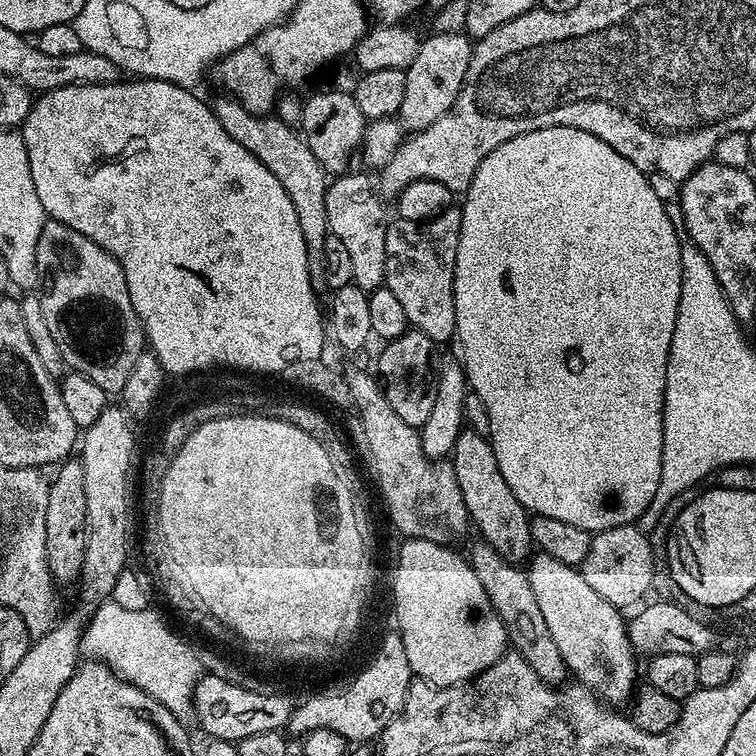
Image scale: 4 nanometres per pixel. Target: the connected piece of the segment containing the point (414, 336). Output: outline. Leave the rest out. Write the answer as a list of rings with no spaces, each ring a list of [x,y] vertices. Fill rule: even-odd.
[[[409,330],[398,338],[387,341],[381,348],[384,349],[376,360],[375,371],[383,387],[386,402],[390,402],[390,410],[394,410],[394,414],[398,414],[402,422],[420,429],[426,422],[426,418],[430,418],[436,393],[434,360],[433,364],[431,360],[434,351],[432,340],[426,338],[426,334]]]

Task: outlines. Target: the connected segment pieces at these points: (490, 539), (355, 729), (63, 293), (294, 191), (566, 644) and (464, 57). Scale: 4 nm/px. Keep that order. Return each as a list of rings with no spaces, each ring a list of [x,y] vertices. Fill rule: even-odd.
[[[461,431],[456,445],[452,447],[450,463],[454,466],[454,474],[458,478],[458,486],[462,490],[462,498],[466,502],[471,527],[475,531],[476,528],[480,531],[477,532],[479,539],[494,546],[494,550],[498,550],[498,554],[502,554],[502,558],[506,558],[511,564],[523,565],[534,552],[532,535],[528,525],[530,513],[527,508],[522,506],[522,502],[518,502],[518,498],[514,498],[514,490],[510,490],[510,486],[506,486],[506,478],[502,478],[502,470],[498,470],[498,458],[494,458],[492,441],[483,432]]]
[[[386,642],[386,649],[381,653],[381,657],[368,667],[368,672],[353,675],[346,690],[317,691],[297,703],[293,707],[292,716],[288,719],[287,731],[307,734],[314,730],[329,728],[342,734],[350,742],[375,741],[378,733],[387,728],[388,723],[402,710],[408,688],[412,685],[414,677],[410,664],[402,660],[405,656],[406,650],[401,643]]]
[[[53,219],[42,226],[36,265],[45,287],[40,296],[42,315],[65,365],[86,374],[104,392],[120,394],[130,370],[134,370],[134,362],[146,348],[144,327],[130,302],[122,266],[96,242]]]
[[[223,98],[214,104],[218,122],[222,122],[222,130],[238,142],[238,146],[246,146],[278,182],[282,182],[282,190],[290,194],[290,202],[294,205],[294,214],[298,214],[298,227],[302,229],[302,238],[306,238],[308,251],[308,269],[310,282],[316,293],[326,289],[326,274],[324,273],[324,243],[330,234],[326,218],[326,190],[330,180],[323,166],[314,158],[310,146],[304,141],[303,135],[293,125],[281,120],[275,114],[257,114],[246,110],[238,101]]]
[[[543,554],[533,555],[530,560],[531,564],[532,568],[527,569],[530,590],[534,590],[534,595],[538,597],[542,619],[545,620],[550,635],[553,636],[558,650],[562,653],[569,673],[585,688],[589,688],[601,702],[609,706],[627,705],[631,701],[634,689],[638,684],[636,681],[638,653],[628,637],[625,617],[620,617],[623,616],[621,609],[616,608],[610,602],[606,602],[606,598],[599,596],[573,565],[563,564]]]
[[[440,32],[429,40],[425,39],[414,62],[410,62],[406,70],[406,91],[398,119],[409,133],[421,132],[426,130],[426,126],[438,122],[438,118],[442,118],[442,114],[454,106],[462,90],[474,44],[467,35],[457,32]]]

